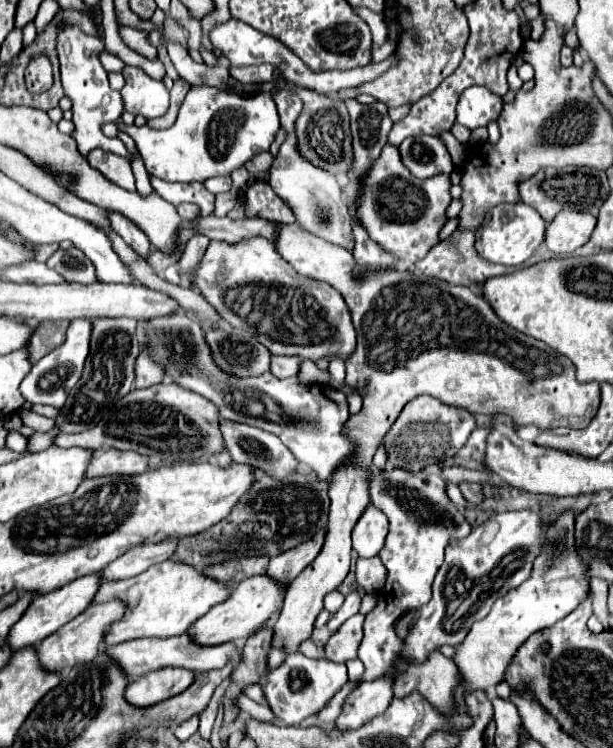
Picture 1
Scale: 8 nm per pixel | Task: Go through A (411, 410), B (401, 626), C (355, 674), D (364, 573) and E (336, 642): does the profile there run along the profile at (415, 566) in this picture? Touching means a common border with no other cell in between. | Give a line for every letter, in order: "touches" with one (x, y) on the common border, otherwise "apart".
A: touches (418, 470)
B: touches (396, 622)
C: touches (363, 666)
D: touches (386, 573)
E: touches (362, 636)

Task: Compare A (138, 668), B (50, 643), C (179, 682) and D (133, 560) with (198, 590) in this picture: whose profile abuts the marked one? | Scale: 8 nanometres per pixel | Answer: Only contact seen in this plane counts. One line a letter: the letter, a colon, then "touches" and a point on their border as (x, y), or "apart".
A: touches (117, 643)
B: touches (117, 619)
C: apart
D: touches (136, 574)

